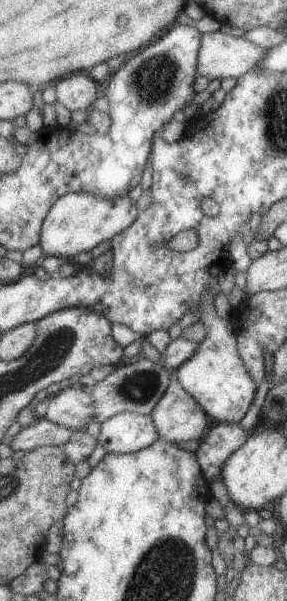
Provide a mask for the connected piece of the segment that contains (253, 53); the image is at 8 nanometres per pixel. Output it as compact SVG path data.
M220 30L202 34L202 42L198 51L197 75L205 75L211 81L213 79L238 78L240 75L253 69L263 59L265 52L262 47L252 44L245 38L236 38Z

